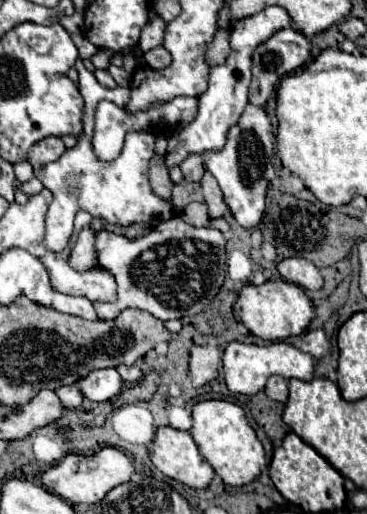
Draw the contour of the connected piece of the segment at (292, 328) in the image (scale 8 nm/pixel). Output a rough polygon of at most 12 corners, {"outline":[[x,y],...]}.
{"outline":[[289,281],[247,283],[235,317],[257,337],[303,333],[315,309]]}

